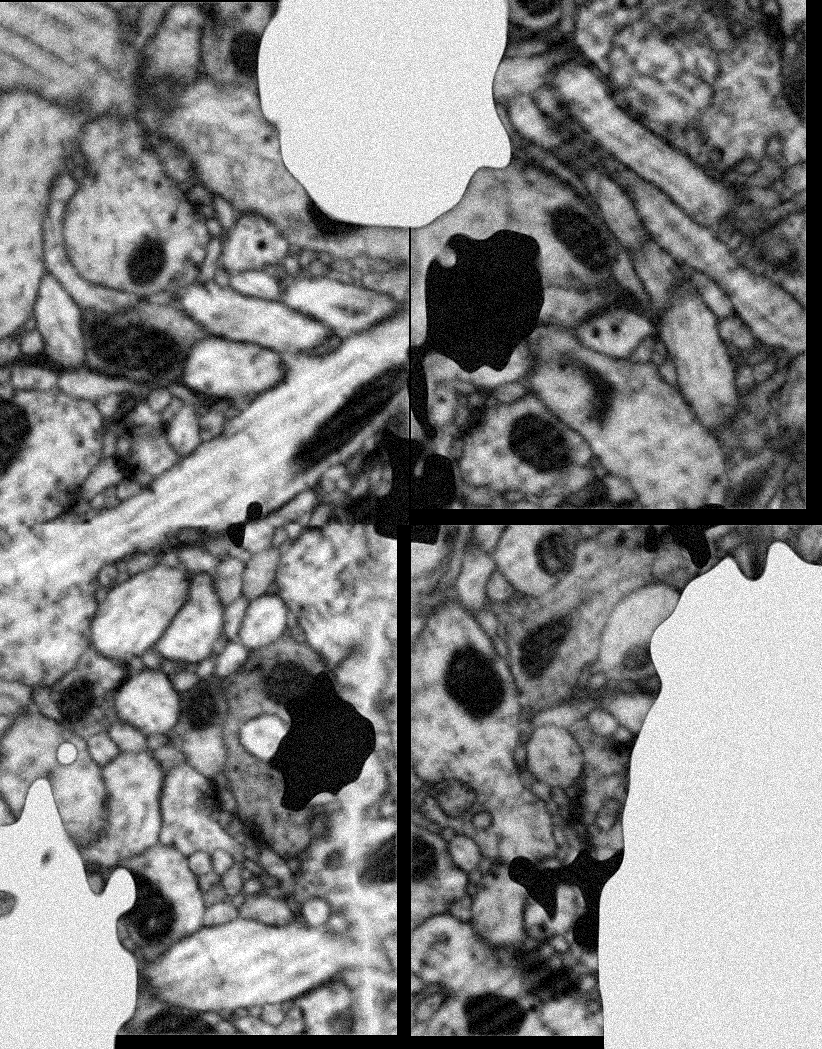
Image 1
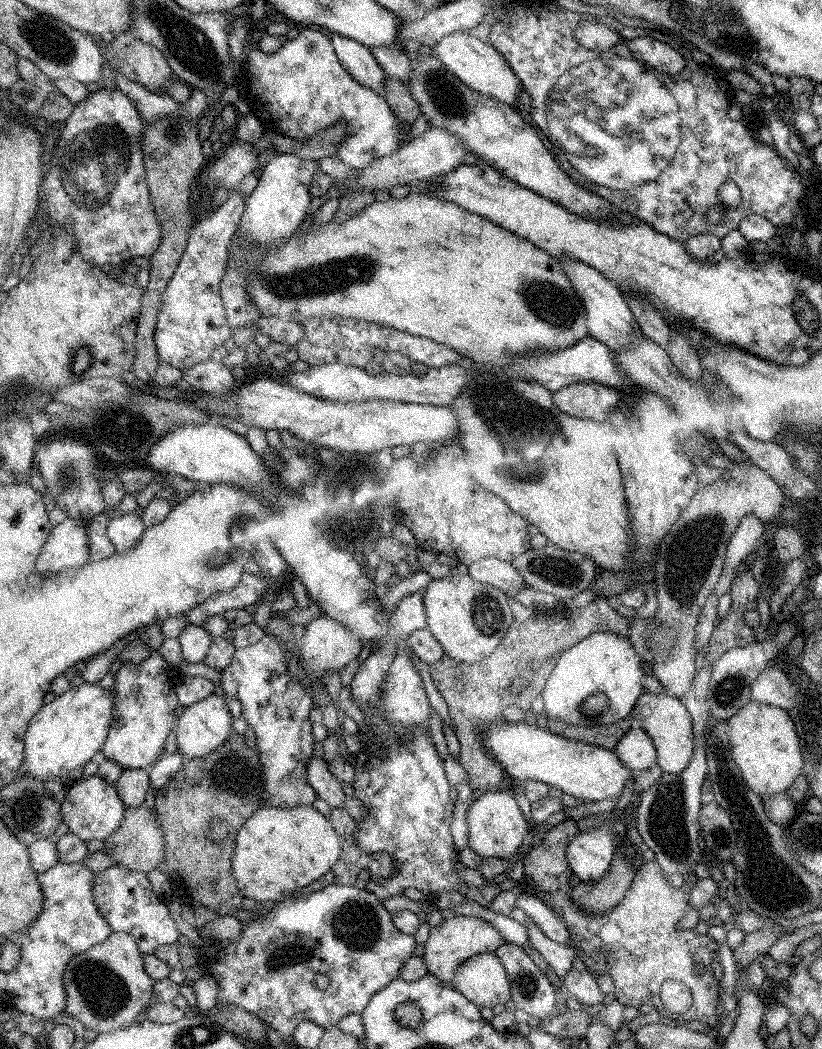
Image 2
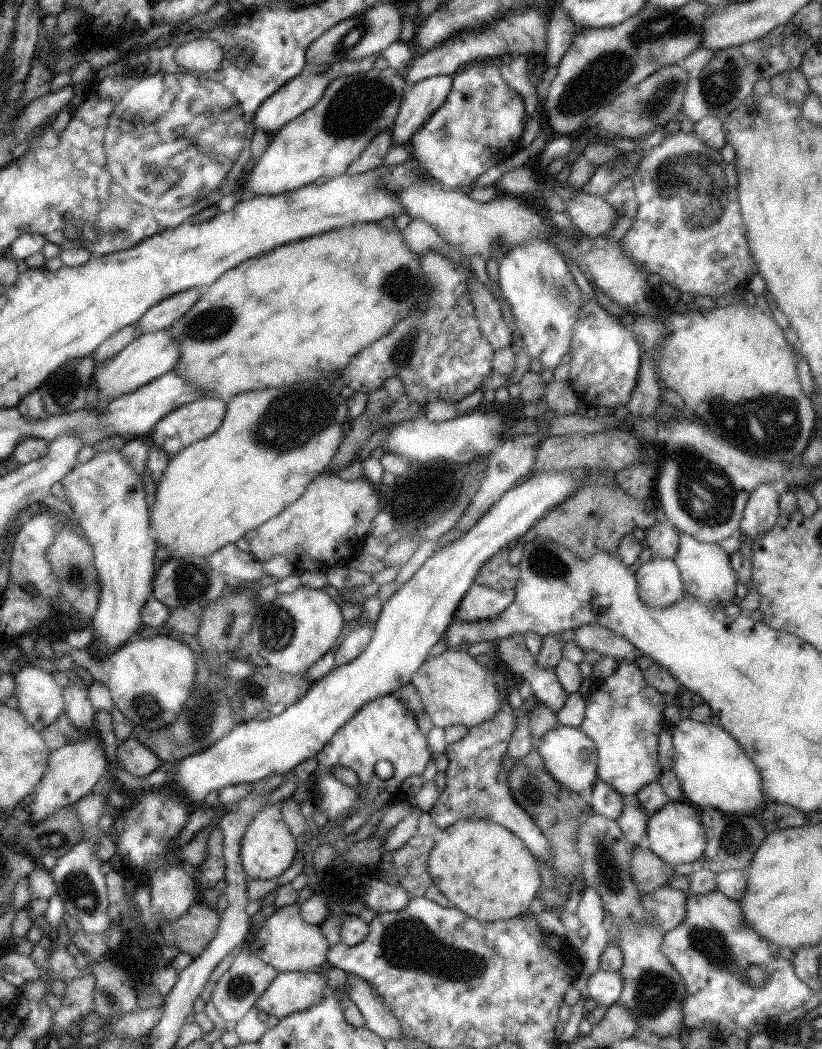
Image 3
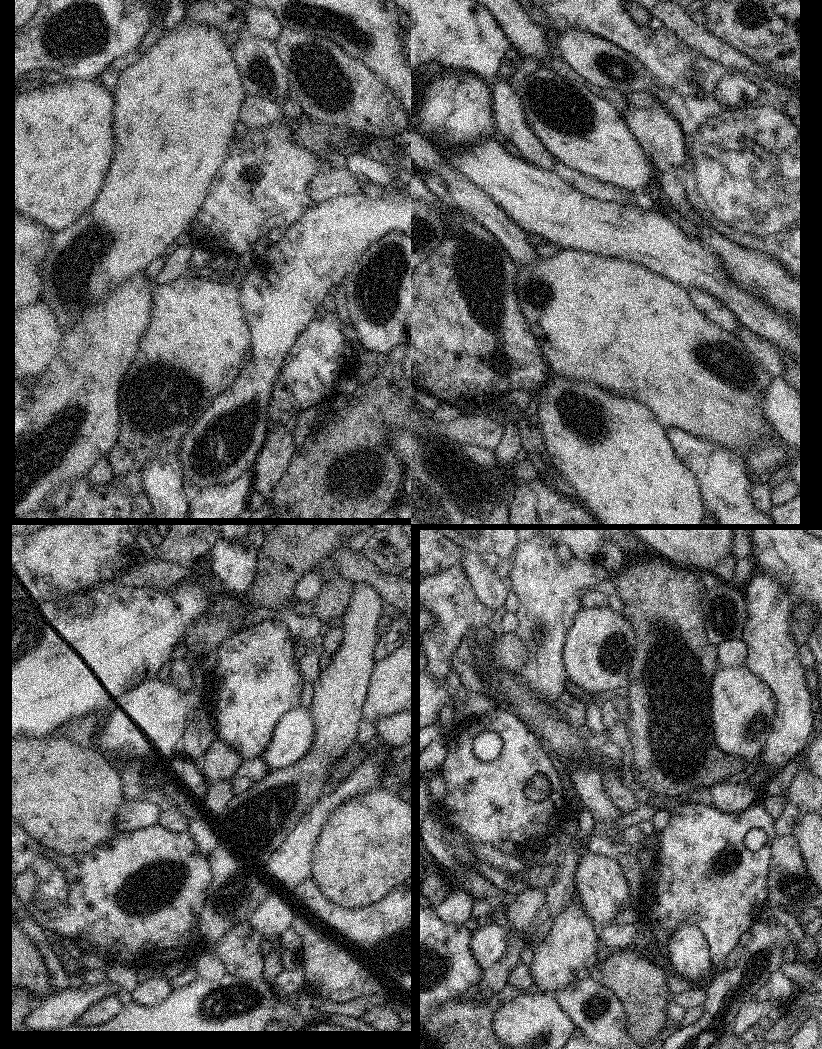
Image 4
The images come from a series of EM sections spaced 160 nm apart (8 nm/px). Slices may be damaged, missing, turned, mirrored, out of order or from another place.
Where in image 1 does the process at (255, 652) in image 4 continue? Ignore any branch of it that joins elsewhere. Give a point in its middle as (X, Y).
(190, 638)

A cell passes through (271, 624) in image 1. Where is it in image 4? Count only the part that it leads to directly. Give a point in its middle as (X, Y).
(291, 738)

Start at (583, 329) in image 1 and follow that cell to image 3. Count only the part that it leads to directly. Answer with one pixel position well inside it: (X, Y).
(190, 422)

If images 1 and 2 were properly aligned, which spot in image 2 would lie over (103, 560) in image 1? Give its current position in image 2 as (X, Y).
(46, 663)

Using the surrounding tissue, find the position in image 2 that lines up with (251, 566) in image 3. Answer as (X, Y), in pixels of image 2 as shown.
(513, 551)

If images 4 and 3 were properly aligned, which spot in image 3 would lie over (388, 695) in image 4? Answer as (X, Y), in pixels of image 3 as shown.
(495, 718)

